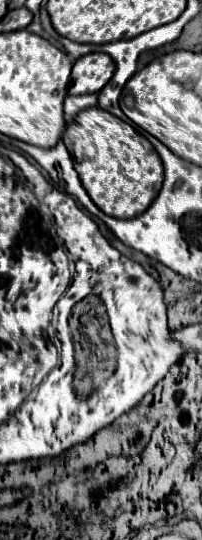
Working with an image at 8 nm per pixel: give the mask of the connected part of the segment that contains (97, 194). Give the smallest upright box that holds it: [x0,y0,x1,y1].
[63,106,163,218]

